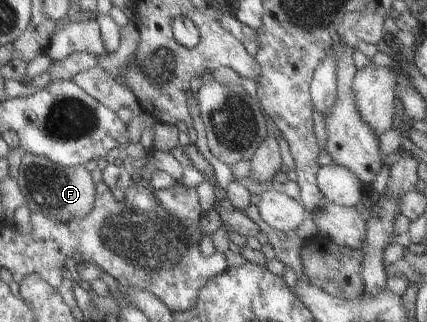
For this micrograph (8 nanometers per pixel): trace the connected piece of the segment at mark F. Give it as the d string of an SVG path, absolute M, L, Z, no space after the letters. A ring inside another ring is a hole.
M22 153L16 181L29 212L40 212L44 216L50 216L52 220L66 222L74 216L84 216L92 210L95 186L82 165L60 167L44 156Z

